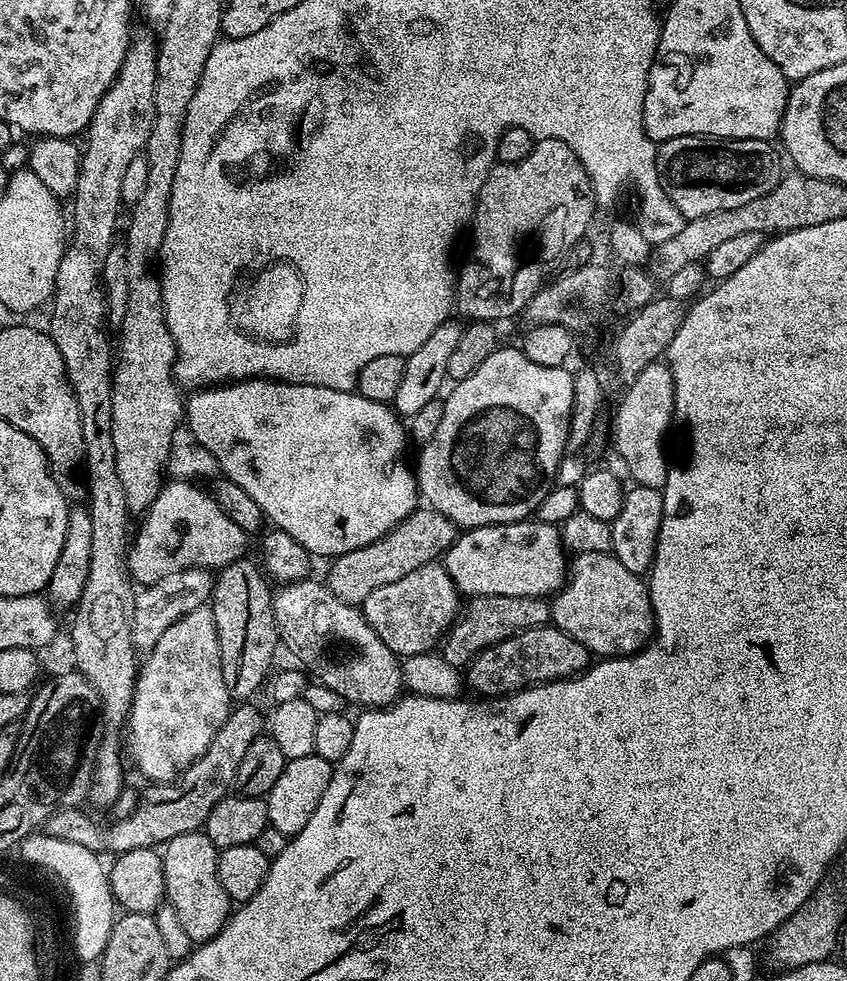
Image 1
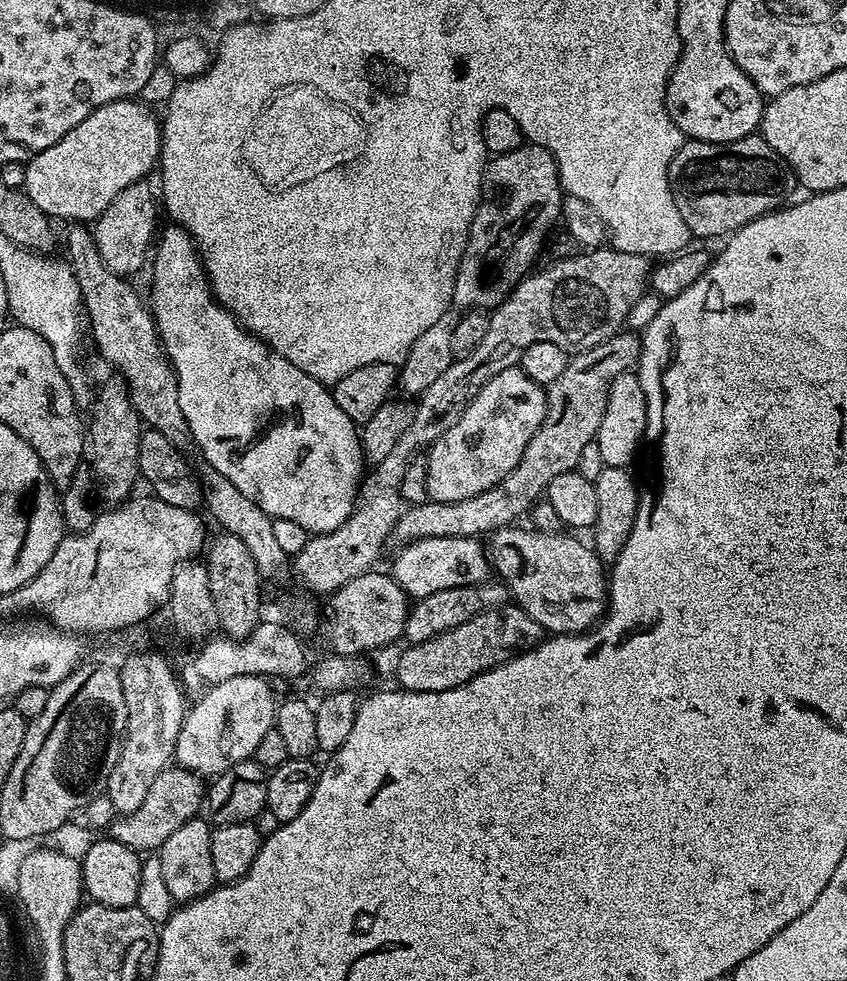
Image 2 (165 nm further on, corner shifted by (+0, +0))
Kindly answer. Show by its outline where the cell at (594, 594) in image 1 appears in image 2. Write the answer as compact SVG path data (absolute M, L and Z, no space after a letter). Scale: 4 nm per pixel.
M509 526L491 533L490 564L499 583L508 590L517 608L526 610L548 634L583 634L600 623L608 607L606 568L587 543L575 540L575 535L558 532L537 532L531 527Z

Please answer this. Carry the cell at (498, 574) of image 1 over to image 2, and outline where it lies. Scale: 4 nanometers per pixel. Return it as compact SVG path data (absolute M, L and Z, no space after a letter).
M475 536L466 538L422 538L403 545L392 560L390 575L413 601L426 598L438 590L454 590L454 586L483 584L490 576L490 556Z

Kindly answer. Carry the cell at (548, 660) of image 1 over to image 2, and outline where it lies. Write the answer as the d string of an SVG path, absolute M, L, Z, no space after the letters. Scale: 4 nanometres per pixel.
M509 602L500 608L488 608L470 622L446 630L430 642L408 644L405 652L396 660L396 680L405 692L437 692L450 690L470 682L478 674L504 664L512 657L528 652L545 639L546 633L526 610Z

